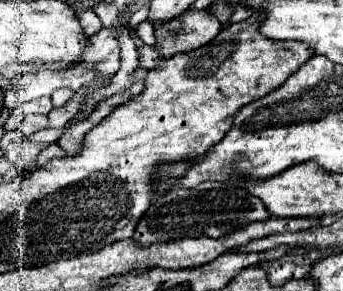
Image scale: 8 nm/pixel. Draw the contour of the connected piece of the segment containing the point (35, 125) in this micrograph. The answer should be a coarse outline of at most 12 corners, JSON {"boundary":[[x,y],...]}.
{"boundary":[[42,114],[24,118],[18,132],[30,138],[34,132],[48,128]]}

